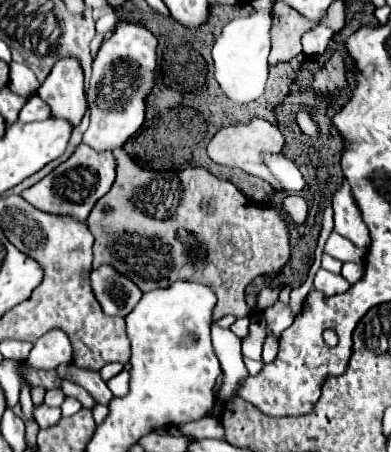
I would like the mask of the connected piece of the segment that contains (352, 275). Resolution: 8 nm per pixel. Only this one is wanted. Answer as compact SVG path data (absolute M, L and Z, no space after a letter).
M352 262L343 263L341 275L352 285L362 277L363 267Z

